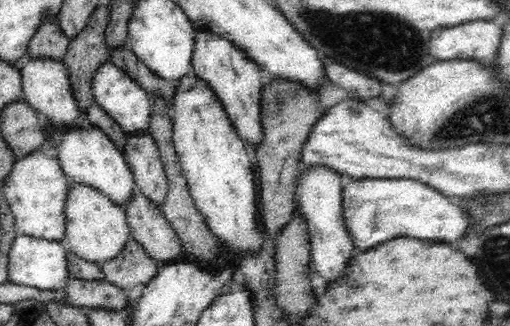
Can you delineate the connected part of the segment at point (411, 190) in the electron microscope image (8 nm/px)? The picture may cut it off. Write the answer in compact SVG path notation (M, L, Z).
M363 178L352 180L343 189L342 212L356 253L364 253L400 237L435 242L461 240L468 223L462 202L457 196L445 196L409 178Z

